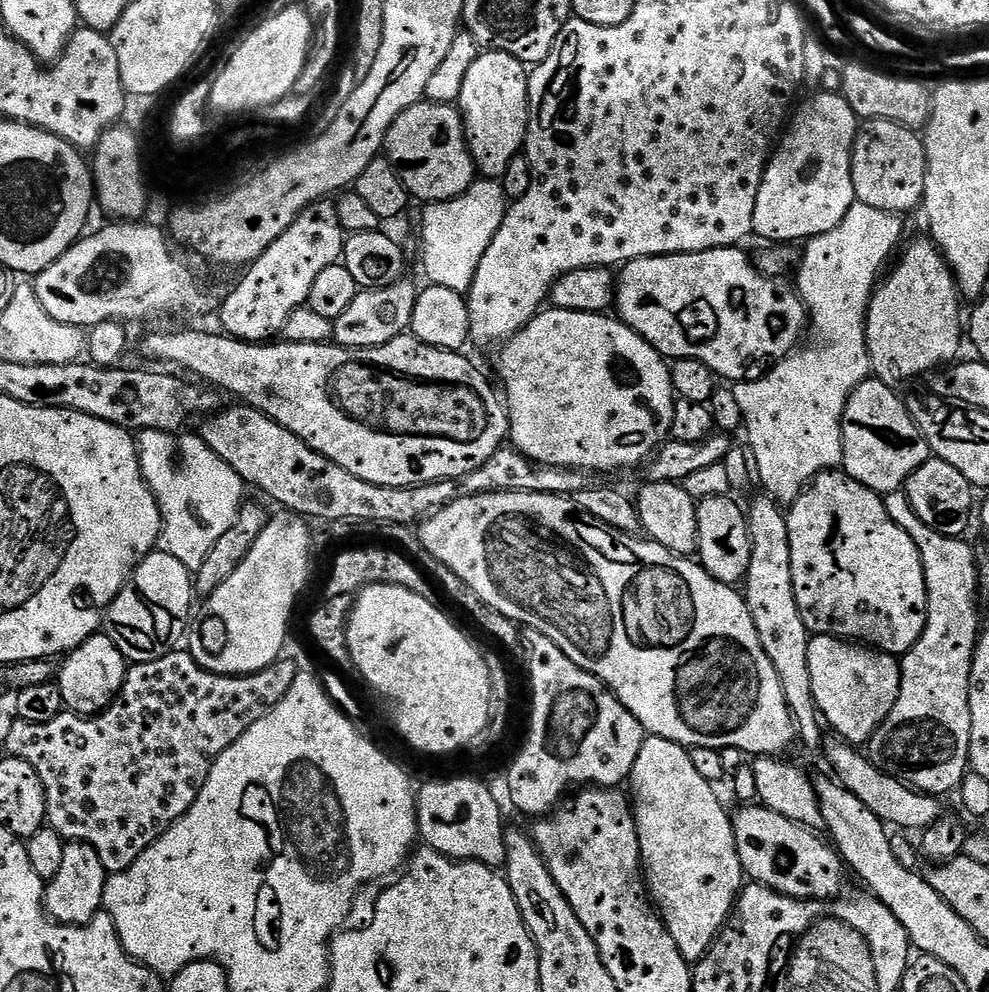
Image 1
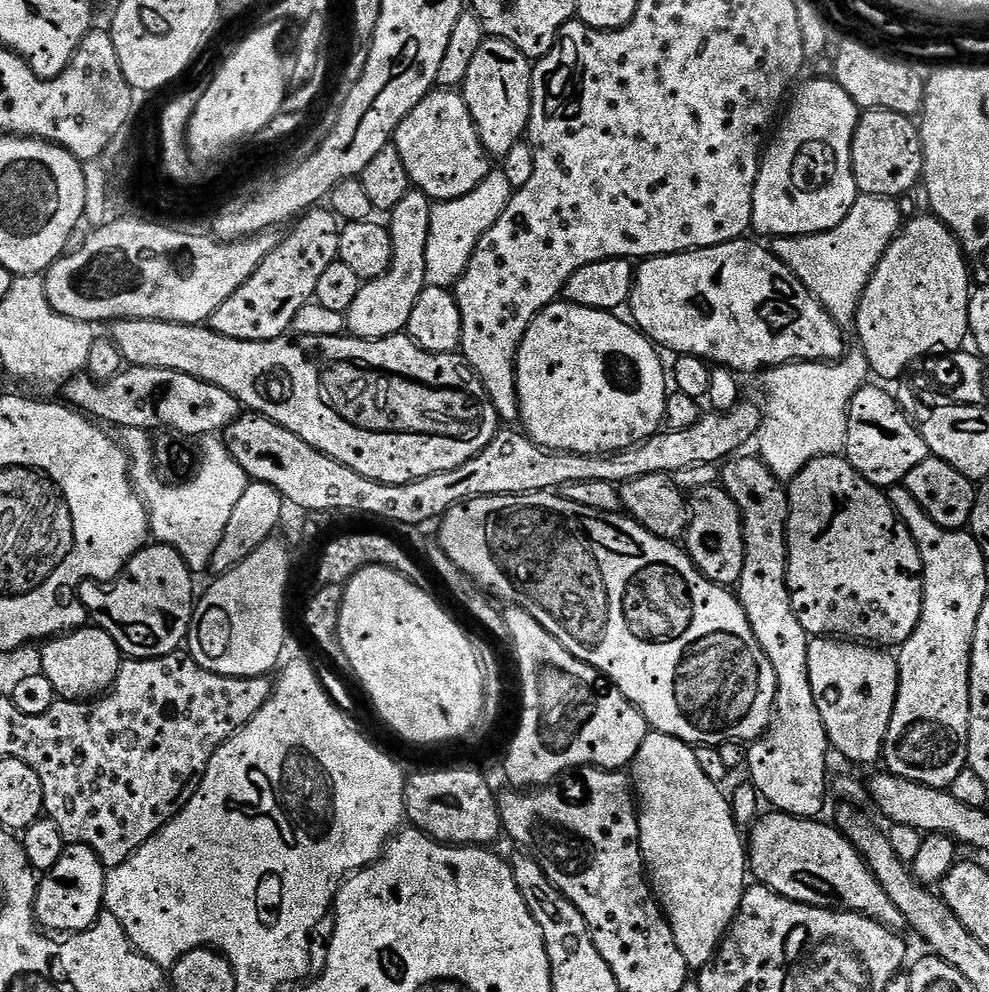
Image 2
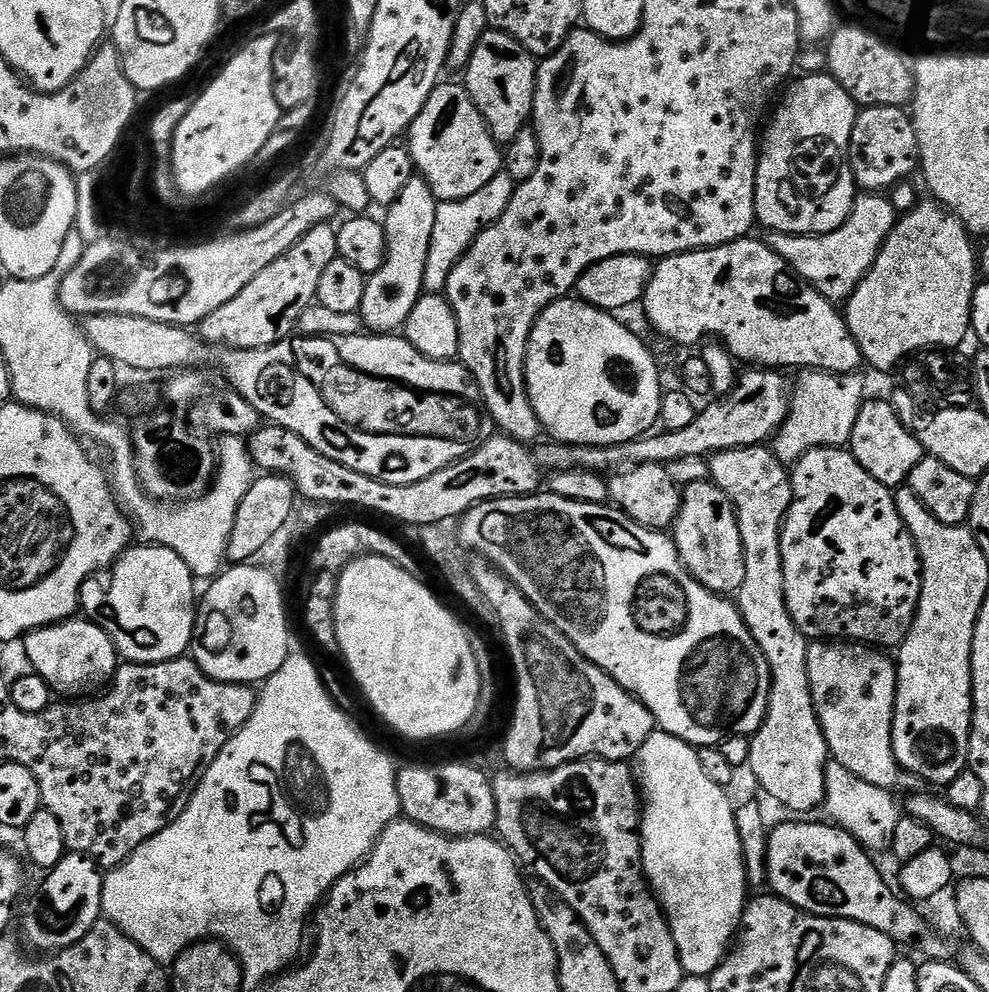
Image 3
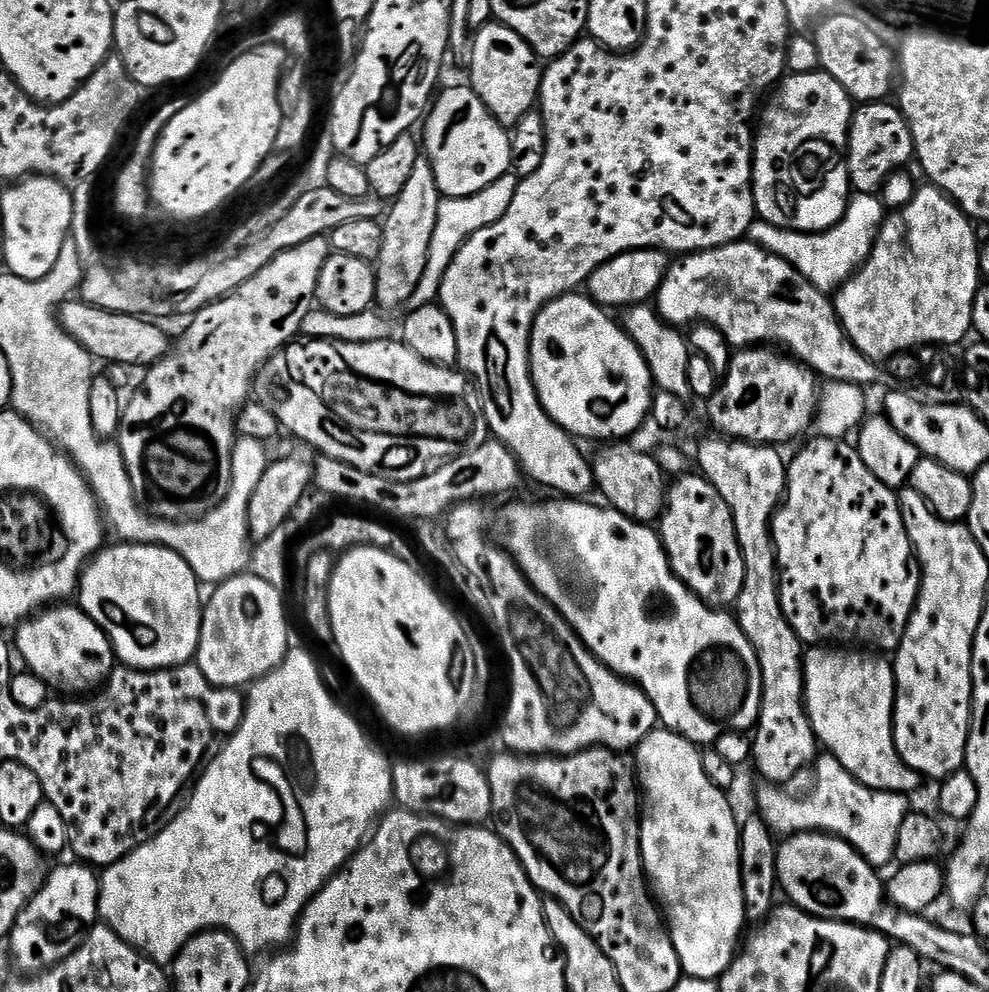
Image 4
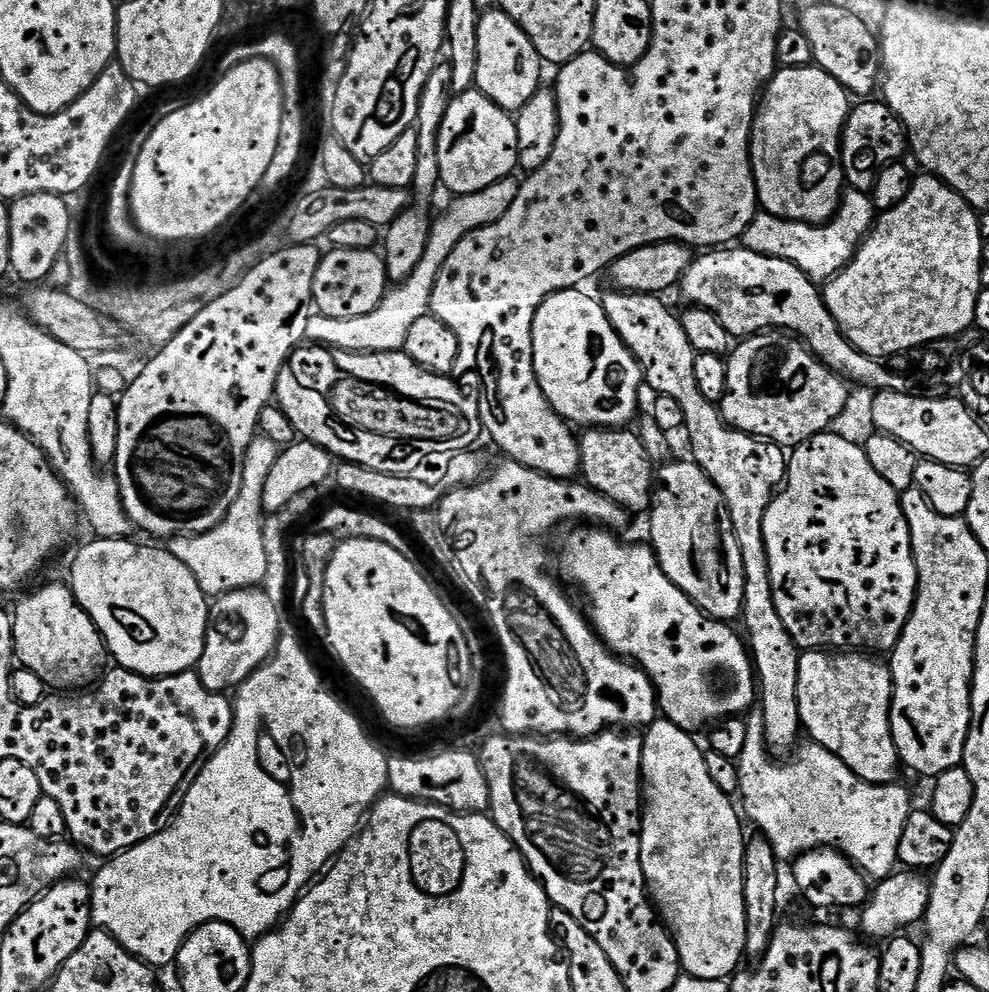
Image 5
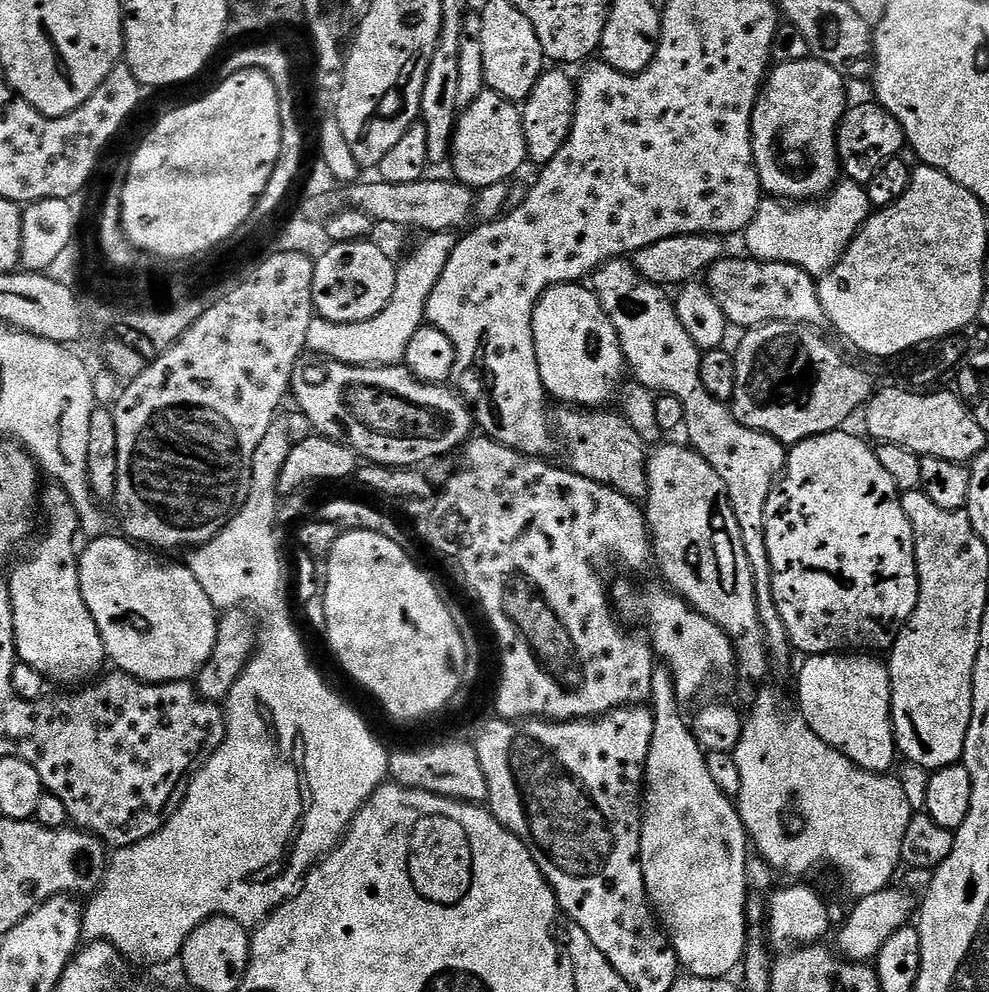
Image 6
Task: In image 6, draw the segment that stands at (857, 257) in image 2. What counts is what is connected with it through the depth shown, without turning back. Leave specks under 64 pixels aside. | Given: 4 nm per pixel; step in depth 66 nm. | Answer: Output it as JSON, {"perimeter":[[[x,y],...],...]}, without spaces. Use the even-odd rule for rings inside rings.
{"perimeter":[[[844,178],[819,202],[796,202],[789,206],[775,198],[761,199],[754,218],[744,229],[742,239],[753,260],[793,264],[819,278],[844,256],[856,233],[874,211],[869,189]]]}

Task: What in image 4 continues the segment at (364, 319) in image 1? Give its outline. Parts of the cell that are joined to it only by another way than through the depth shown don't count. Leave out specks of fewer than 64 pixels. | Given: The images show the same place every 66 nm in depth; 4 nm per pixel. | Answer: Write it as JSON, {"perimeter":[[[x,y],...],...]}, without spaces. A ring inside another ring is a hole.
{"perimeter":[[[421,154],[418,162],[414,162],[402,194],[391,201],[382,220],[382,254],[378,254],[374,262],[377,305],[400,308],[407,305],[414,290],[418,290],[418,282],[422,282],[422,274],[426,274],[426,254],[430,254],[430,238],[434,238],[441,199],[438,182],[434,182],[434,166]]]}

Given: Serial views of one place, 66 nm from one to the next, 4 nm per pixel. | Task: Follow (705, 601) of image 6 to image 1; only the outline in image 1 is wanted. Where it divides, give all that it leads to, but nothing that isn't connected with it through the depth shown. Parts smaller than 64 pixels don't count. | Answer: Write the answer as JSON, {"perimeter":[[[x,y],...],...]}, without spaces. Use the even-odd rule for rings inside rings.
{"perimeter":[[[731,495],[714,496],[699,501],[696,505],[698,514],[698,553],[699,563],[718,582],[739,585],[750,570],[750,530],[748,518],[743,507],[732,501]]]}

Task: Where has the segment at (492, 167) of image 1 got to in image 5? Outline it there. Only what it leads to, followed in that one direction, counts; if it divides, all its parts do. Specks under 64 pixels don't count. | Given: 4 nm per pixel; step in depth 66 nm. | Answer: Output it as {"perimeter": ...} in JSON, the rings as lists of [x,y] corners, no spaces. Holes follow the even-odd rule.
{"perimeter":[[[488,10],[478,22],[478,66],[475,87],[480,89],[490,102],[502,106],[502,110],[513,114],[519,112],[542,87],[540,81],[542,61],[534,42],[526,38],[526,30],[510,18],[510,14],[499,10]]]}

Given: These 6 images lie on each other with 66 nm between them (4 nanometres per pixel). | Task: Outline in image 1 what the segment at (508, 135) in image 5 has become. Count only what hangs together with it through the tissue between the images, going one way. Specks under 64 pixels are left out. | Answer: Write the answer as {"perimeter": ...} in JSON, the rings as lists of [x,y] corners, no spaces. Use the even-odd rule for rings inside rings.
{"perimeter":[[[425,98],[419,104],[402,110],[402,114],[398,114],[398,118],[394,118],[390,126],[388,136],[384,139],[383,151],[390,163],[398,170],[408,195],[413,201],[424,200],[423,202],[428,204],[437,204],[443,200],[453,200],[455,196],[464,193],[478,176],[476,163],[472,161],[472,155],[468,149],[464,120],[455,103],[437,104],[435,100]]]}

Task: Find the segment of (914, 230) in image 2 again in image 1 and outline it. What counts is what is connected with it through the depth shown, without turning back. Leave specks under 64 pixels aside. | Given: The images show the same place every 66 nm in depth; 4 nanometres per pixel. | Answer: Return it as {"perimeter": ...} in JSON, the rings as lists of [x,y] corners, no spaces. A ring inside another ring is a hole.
{"perimeter":[[[928,238],[916,240],[906,248],[899,253],[900,261],[891,265],[892,273],[890,268],[877,283],[866,322],[866,342],[875,379],[893,386],[939,364],[951,365],[961,355],[962,297],[947,258]]]}

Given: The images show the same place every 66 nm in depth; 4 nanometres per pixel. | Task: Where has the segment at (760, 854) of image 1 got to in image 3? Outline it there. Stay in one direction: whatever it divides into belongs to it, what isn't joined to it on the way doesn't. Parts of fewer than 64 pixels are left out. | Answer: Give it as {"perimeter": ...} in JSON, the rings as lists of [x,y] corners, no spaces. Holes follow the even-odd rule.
{"perimeter":[[[788,818],[785,824],[771,829],[766,845],[766,859],[768,862],[768,884],[771,891],[781,900],[790,902],[795,908],[809,912],[811,916],[829,916],[831,920],[853,920],[859,924],[870,926],[874,930],[882,930],[886,938],[890,938],[898,946],[912,944],[917,957],[925,961],[951,961],[952,948],[944,936],[939,936],[928,925],[928,920],[919,912],[919,907],[913,906],[907,899],[901,898],[890,885],[884,881],[882,873],[876,869],[871,860],[869,849],[863,848],[854,837],[844,828],[837,828],[831,822],[811,824],[808,818]]]}

